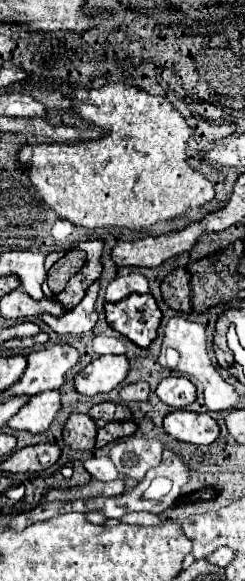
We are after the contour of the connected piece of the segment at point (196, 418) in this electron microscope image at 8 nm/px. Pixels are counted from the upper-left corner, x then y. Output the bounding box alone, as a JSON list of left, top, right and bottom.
[164,410,220,446]

